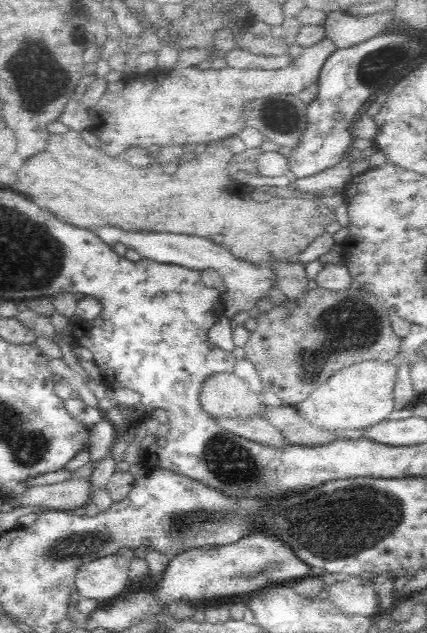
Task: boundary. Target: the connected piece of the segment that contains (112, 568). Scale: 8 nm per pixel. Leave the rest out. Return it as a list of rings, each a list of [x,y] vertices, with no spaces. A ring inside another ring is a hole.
[[[112,553],[82,565],[75,576],[80,597],[101,602],[126,592],[130,587],[130,561],[122,553]]]

